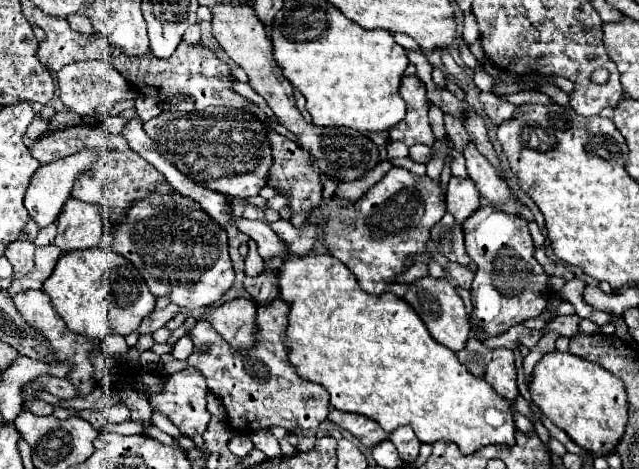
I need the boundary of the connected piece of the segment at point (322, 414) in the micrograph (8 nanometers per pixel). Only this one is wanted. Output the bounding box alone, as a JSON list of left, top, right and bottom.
[187,298,329,434]

